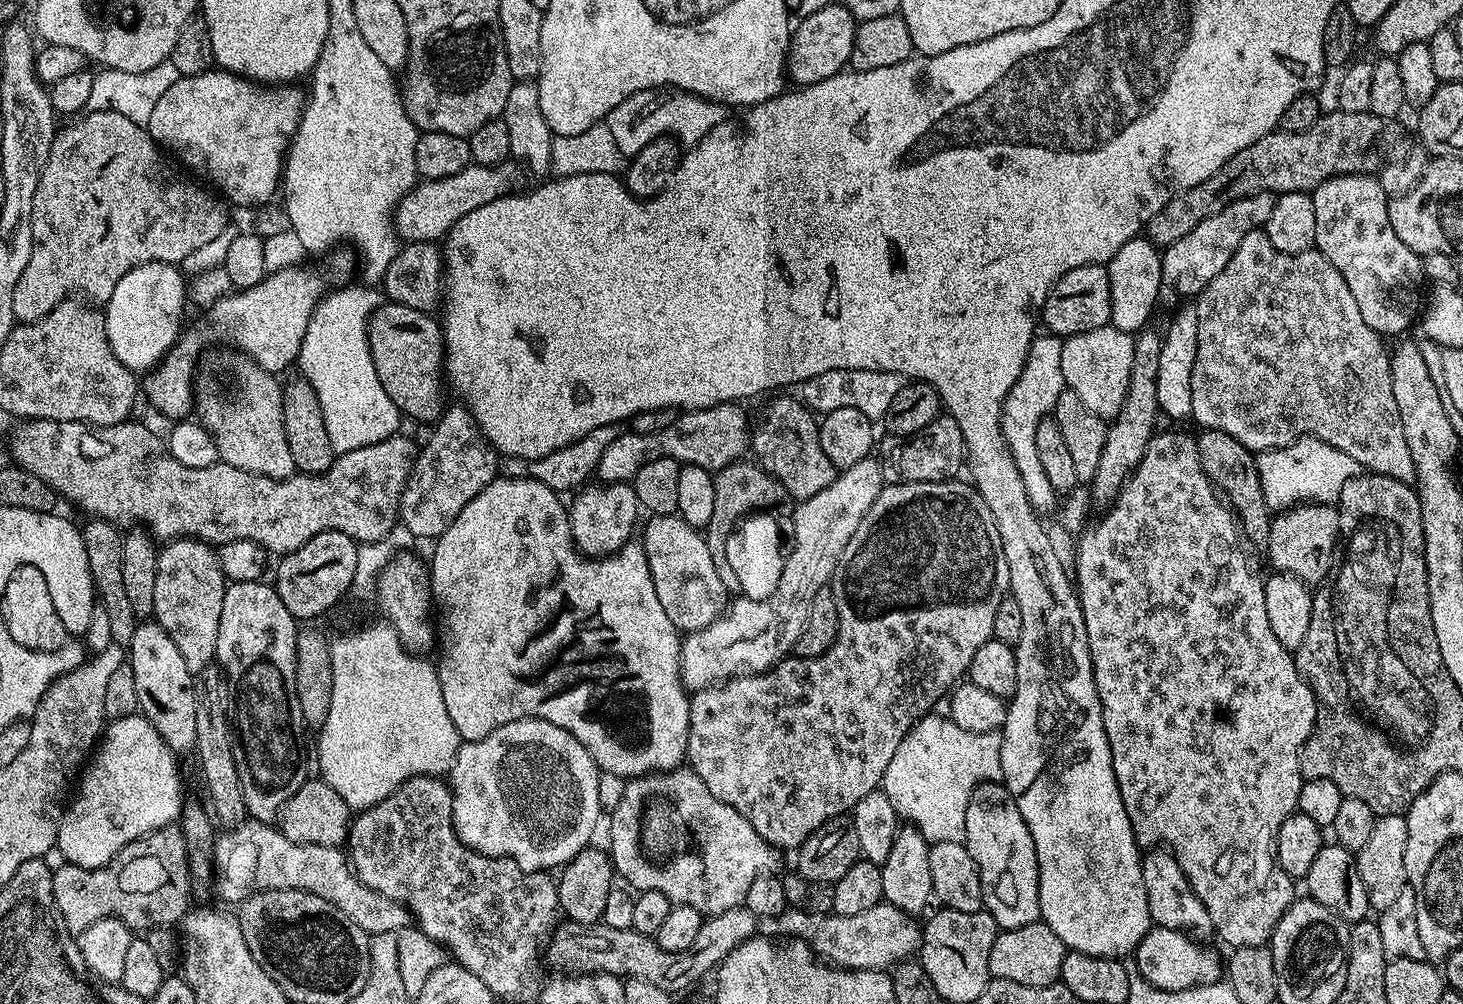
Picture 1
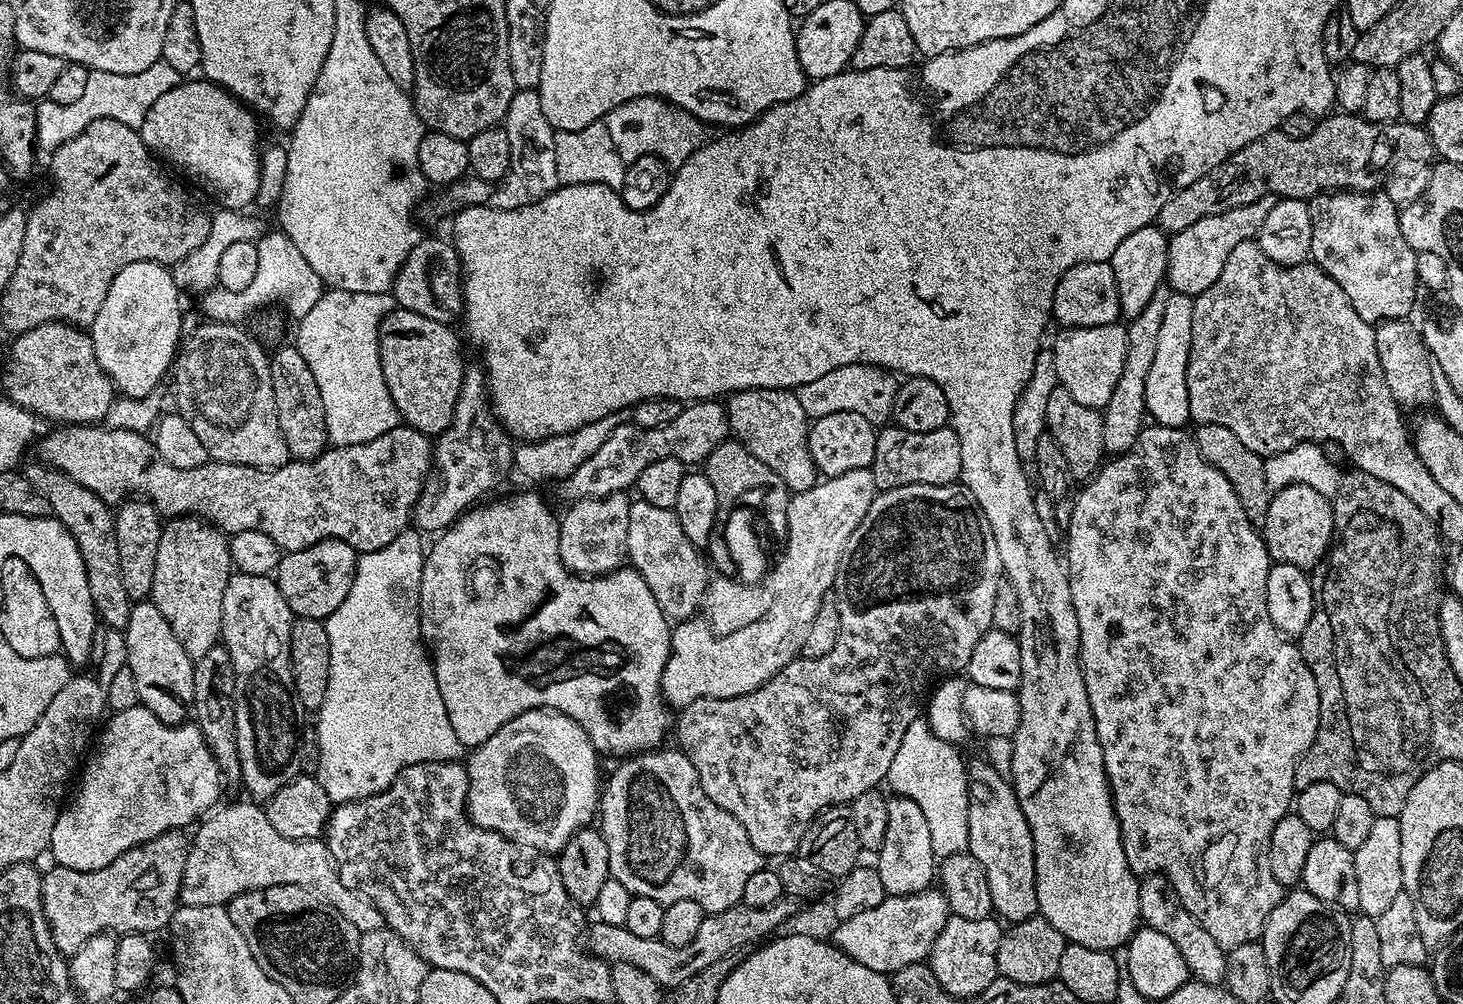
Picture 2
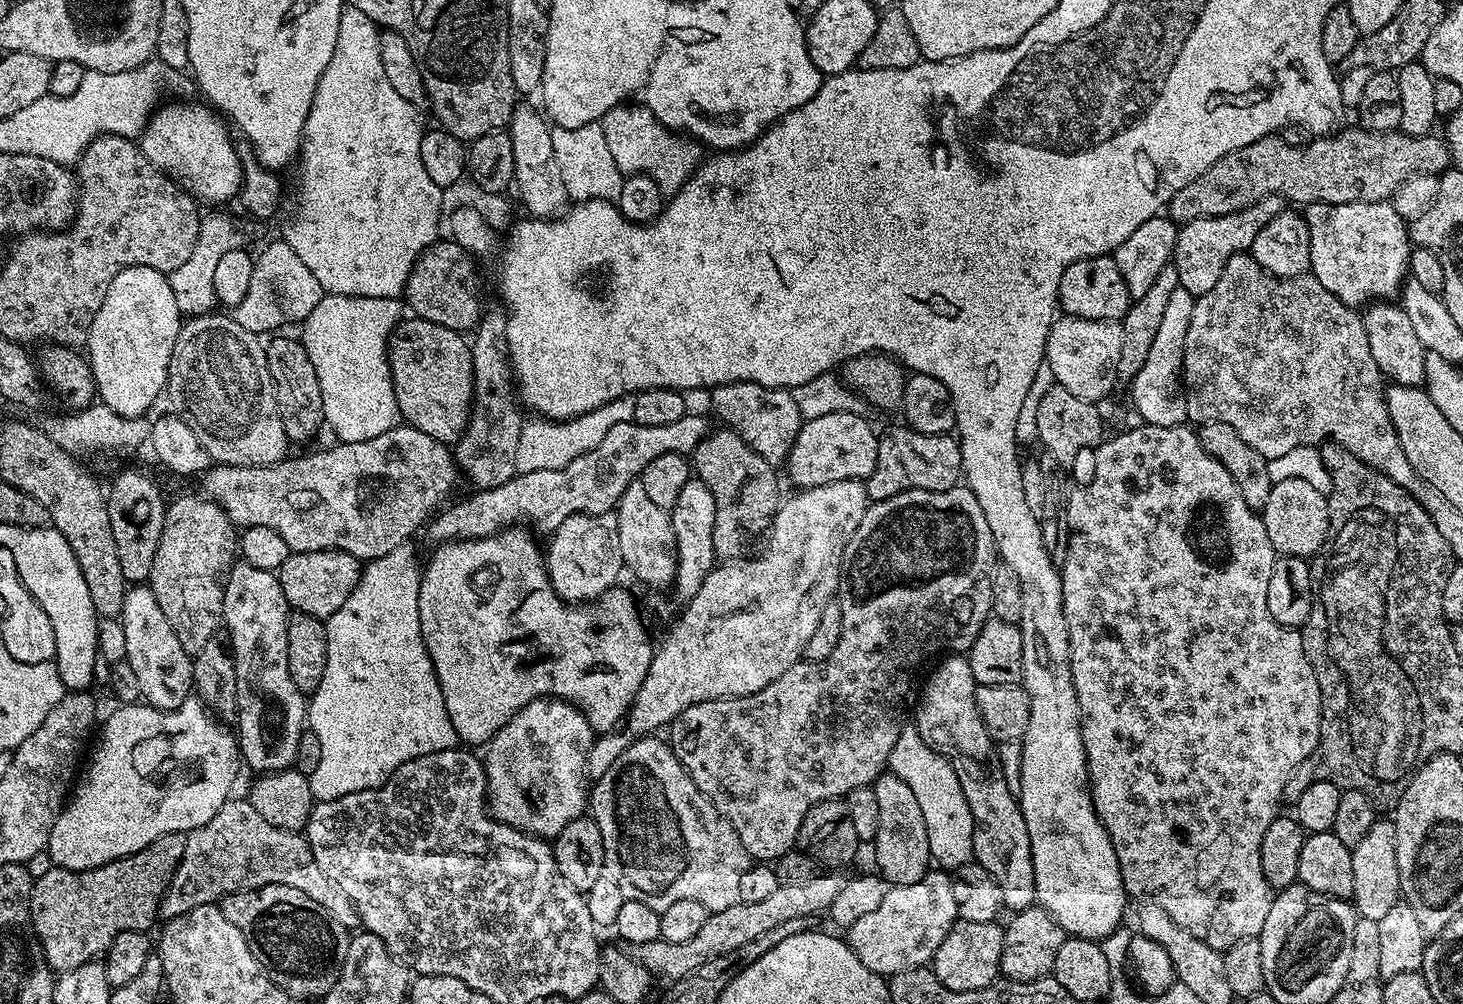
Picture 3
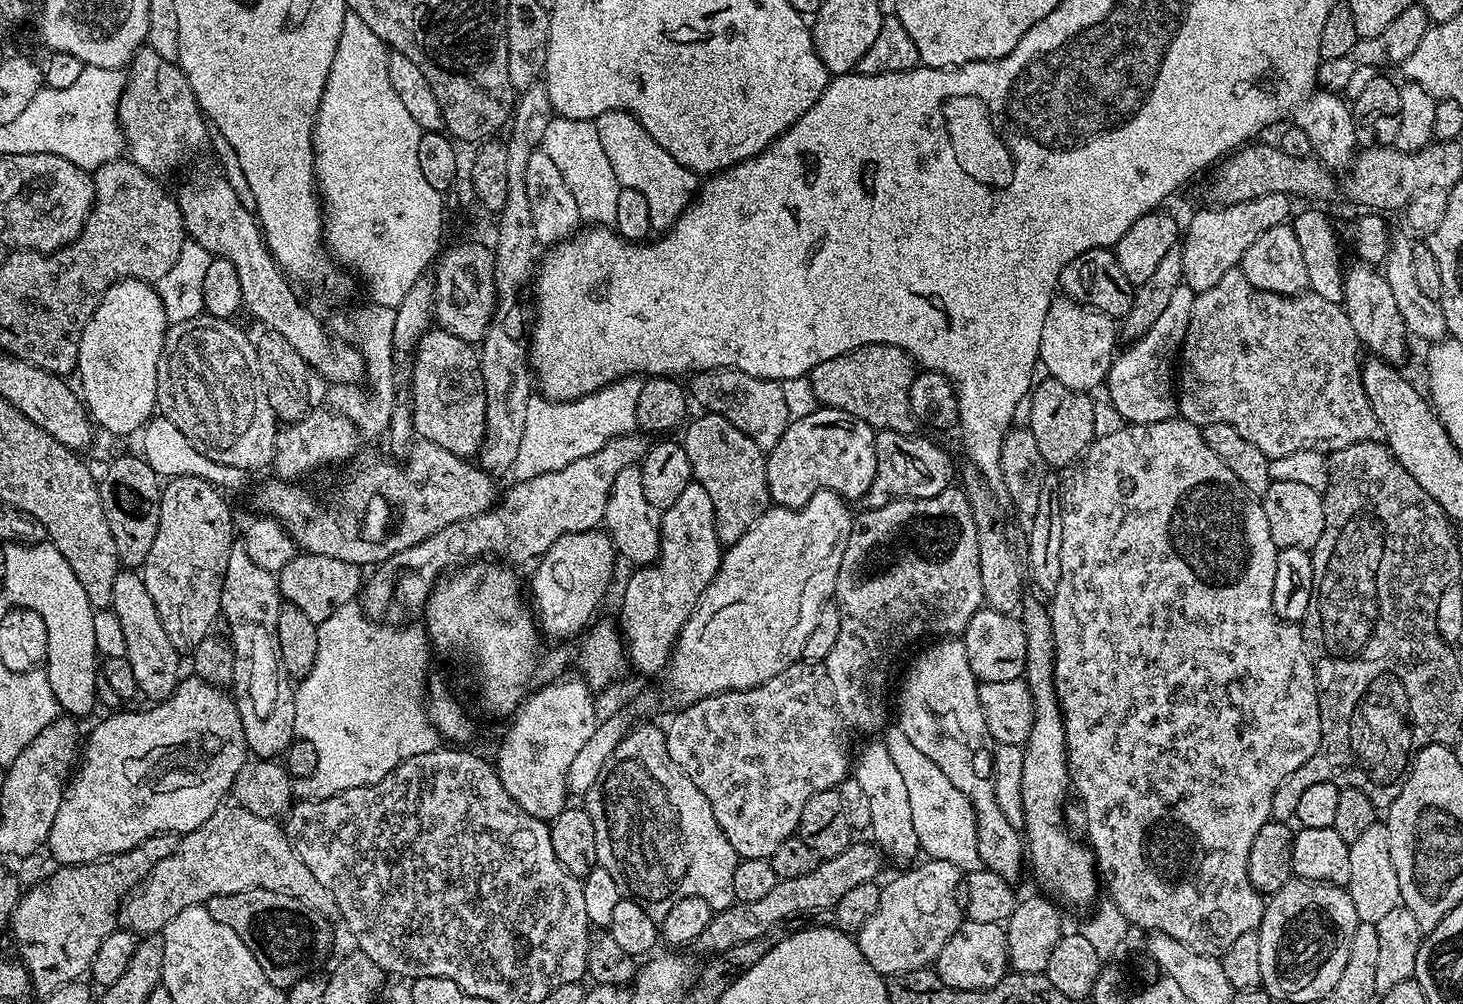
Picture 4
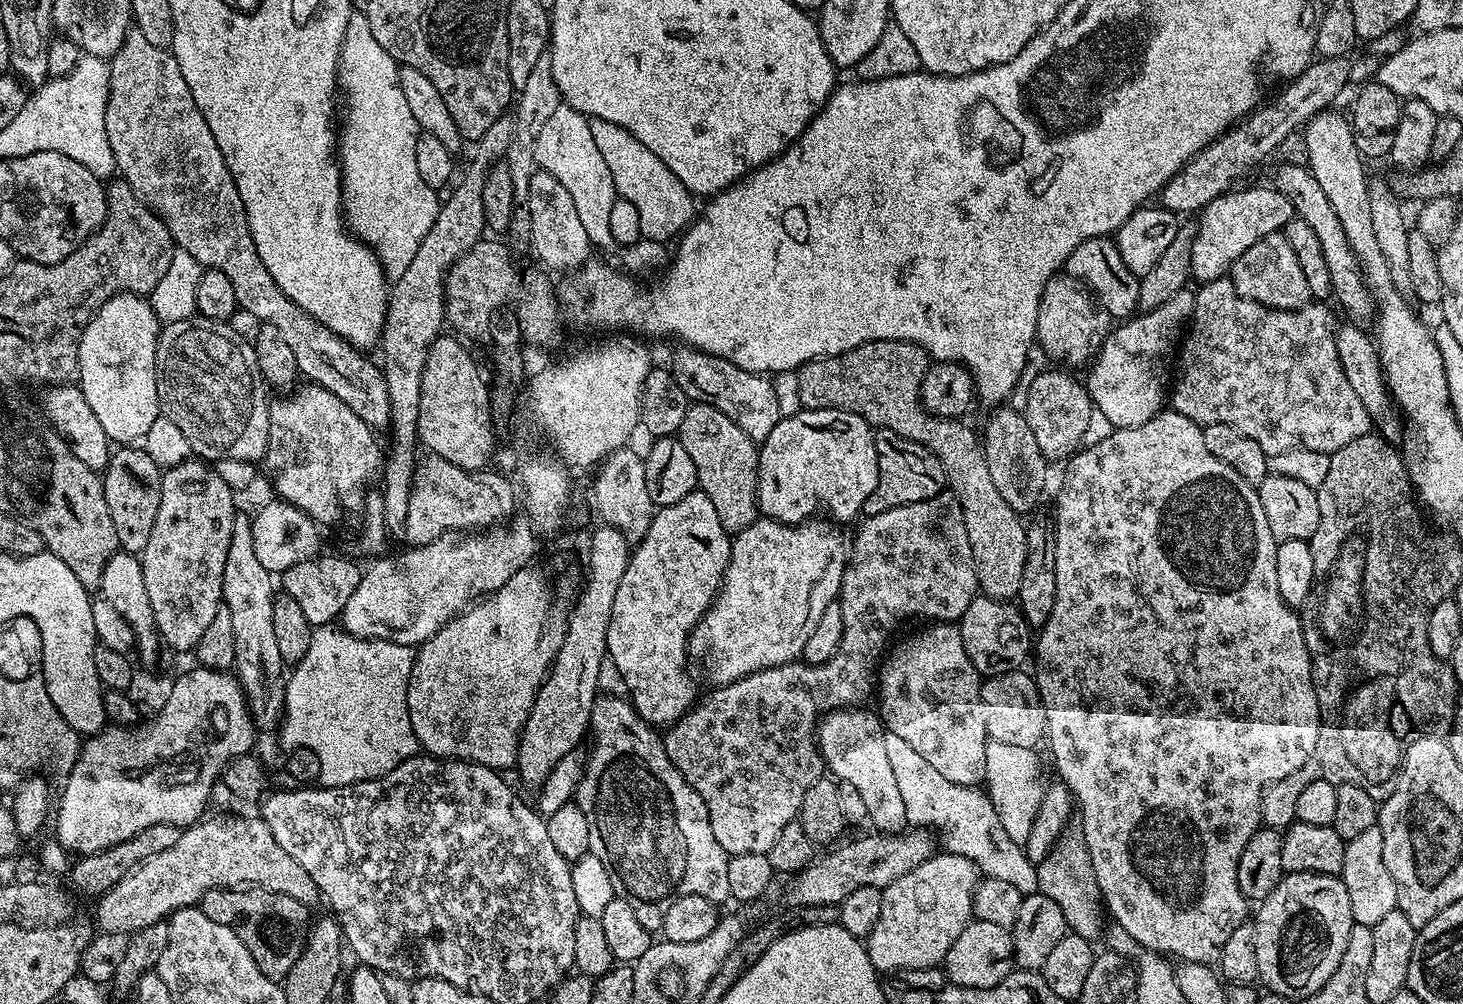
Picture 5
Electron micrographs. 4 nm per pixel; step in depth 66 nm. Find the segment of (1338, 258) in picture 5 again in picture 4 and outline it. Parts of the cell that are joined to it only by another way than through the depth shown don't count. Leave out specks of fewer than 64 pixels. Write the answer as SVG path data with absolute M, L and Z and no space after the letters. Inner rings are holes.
M1367 262L1355 263L1343 269L1344 313L1350 318L1350 326L1354 326L1354 334L1360 339L1361 345L1367 351L1369 348L1373 357L1386 360L1393 366L1399 365L1399 360L1408 352L1410 333L1398 310L1398 302L1390 290L1390 282L1373 265Z

